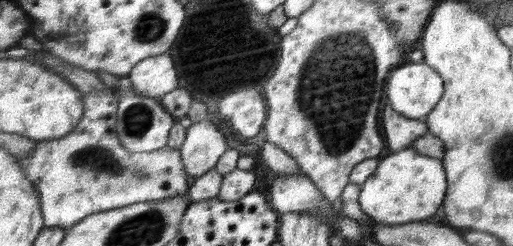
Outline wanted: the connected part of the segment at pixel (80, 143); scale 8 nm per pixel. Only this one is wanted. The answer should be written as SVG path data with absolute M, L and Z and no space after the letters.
M112 88L85 92L85 112L78 128L59 139L36 141L31 153L20 160L25 175L40 192L45 228L66 229L102 211L187 194L188 173L179 149L166 145L140 154L128 152L121 145L117 135L120 97Z

